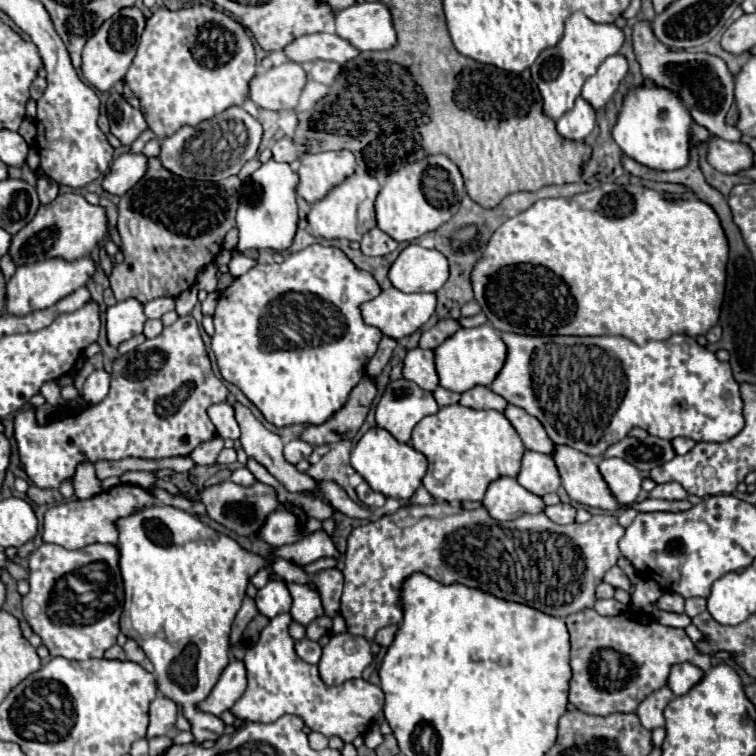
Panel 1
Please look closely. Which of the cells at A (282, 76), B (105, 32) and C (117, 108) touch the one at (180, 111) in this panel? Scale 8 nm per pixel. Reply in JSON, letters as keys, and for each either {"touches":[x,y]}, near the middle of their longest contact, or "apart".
{"A":{"touches":[248,87]},"B":{"touches":[136,50]},"C":{"touches":[144,118]}}

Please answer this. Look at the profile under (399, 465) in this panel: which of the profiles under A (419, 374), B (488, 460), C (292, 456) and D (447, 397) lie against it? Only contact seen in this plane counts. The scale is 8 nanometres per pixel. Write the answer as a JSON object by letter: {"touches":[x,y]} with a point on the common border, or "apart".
{"A":"apart","B":{"touches":[424,457]},"C":"apart","D":"apart"}

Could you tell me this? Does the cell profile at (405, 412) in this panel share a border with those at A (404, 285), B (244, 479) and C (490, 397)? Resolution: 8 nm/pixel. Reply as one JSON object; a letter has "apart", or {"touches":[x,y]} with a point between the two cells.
{"A":"apart","B":"apart","C":"apart"}

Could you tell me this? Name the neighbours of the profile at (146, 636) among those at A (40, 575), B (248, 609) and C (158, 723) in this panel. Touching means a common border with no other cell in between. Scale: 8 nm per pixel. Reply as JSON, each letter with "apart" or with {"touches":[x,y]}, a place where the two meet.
{"A":{"touches":[123,586]},"B":{"touches":[233,619]},"C":{"touches":[169,699]}}

